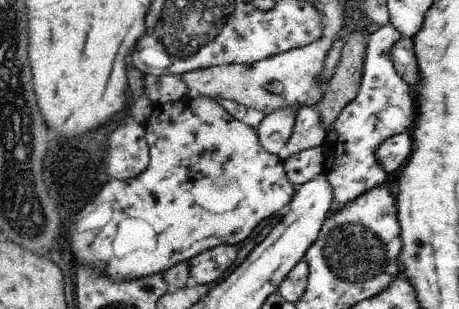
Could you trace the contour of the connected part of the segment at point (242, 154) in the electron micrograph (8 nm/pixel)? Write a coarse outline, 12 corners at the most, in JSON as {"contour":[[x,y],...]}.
{"contour":[[214,98],[154,104],[74,257],[119,280],[242,243],[297,188]]}

